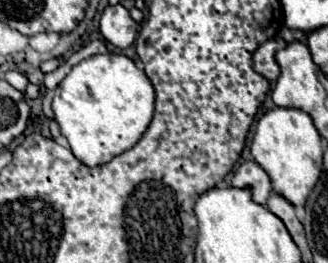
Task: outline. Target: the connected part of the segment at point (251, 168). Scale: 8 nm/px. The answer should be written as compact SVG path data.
M247 160L247 162L243 162L237 168L231 186L235 186L235 188L249 188L251 190L251 196L253 196L253 202L257 202L261 206L265 206L265 202L267 202L267 198L271 194L269 176L253 160Z

